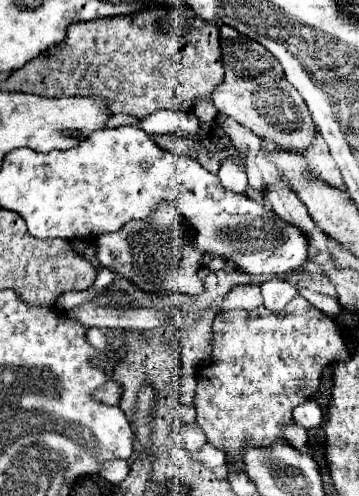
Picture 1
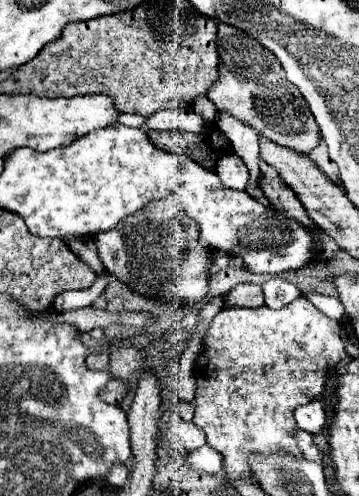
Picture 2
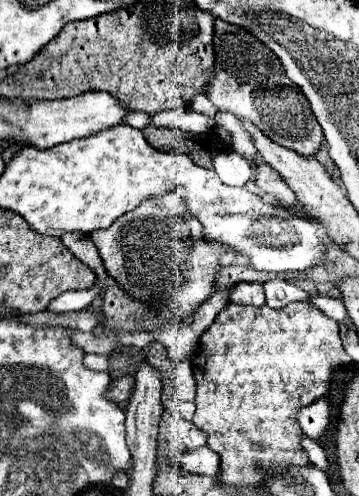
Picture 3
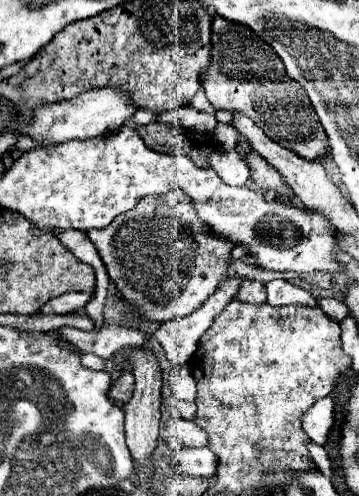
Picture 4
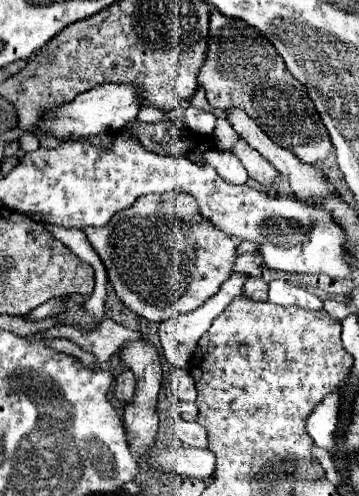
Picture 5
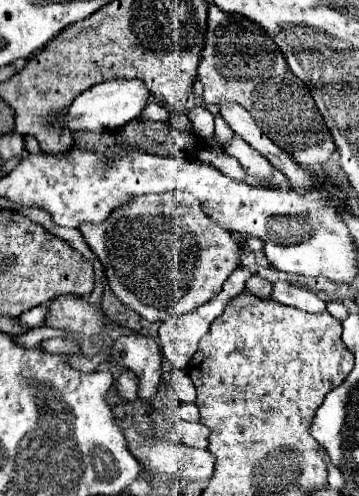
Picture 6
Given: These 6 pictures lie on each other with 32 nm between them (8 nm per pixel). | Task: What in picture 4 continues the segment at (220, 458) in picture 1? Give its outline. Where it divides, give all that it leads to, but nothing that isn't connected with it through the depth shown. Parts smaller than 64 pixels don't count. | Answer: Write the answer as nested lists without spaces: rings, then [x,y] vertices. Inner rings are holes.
[[[184,448],[182,452],[172,452],[178,462],[178,470],[190,476],[214,476],[218,468],[218,458],[210,448]]]

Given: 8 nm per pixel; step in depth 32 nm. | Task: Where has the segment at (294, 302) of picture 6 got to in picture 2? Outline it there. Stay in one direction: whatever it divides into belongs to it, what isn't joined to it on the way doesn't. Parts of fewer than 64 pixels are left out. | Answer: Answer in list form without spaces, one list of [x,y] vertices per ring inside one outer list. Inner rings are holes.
[[[272,278],[268,282],[264,282],[262,290],[264,290],[266,306],[274,310],[281,309],[288,302],[292,302],[296,296],[302,294],[294,284],[282,278]]]

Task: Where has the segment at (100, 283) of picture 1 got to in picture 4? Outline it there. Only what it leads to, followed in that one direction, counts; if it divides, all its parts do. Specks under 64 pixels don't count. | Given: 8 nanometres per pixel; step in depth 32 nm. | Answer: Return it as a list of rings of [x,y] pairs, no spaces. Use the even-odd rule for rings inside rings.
[[[94,290],[92,292],[68,292],[68,294],[62,294],[60,298],[52,298],[40,312],[48,312],[48,314],[52,314],[52,312],[56,312],[56,314],[80,312],[92,300],[92,296],[94,296]]]

